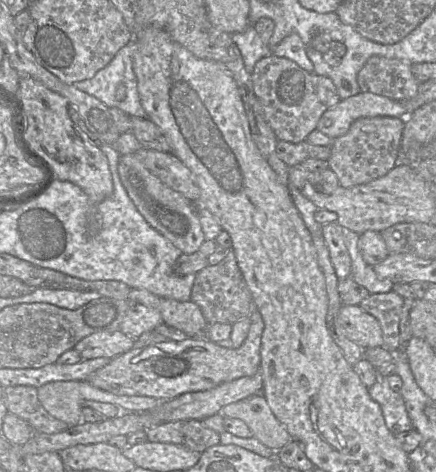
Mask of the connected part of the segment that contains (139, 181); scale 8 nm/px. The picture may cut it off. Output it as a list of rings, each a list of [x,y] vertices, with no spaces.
[[[135,153],[121,155],[117,171],[121,183],[137,210],[155,230],[182,253],[193,254],[200,249],[205,239],[197,212],[197,203],[166,186],[144,166]]]

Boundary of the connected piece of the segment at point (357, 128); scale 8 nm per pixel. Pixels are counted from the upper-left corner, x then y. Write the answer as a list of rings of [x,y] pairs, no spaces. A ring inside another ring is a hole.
[[[377,116],[359,118],[346,134],[337,137],[331,145],[329,168],[337,175],[338,185],[350,188],[384,176],[399,162],[399,150],[405,119]]]

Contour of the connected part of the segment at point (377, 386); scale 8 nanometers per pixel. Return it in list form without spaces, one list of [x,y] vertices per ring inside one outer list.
[[[377,369],[376,382],[369,388],[369,394],[379,404],[385,424],[394,435],[414,429],[402,395],[390,388],[387,378]]]

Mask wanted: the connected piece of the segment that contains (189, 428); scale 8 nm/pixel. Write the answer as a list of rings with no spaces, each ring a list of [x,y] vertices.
[[[199,420],[161,423],[148,429],[147,436],[150,442],[173,443],[200,453],[220,444],[220,434]]]

